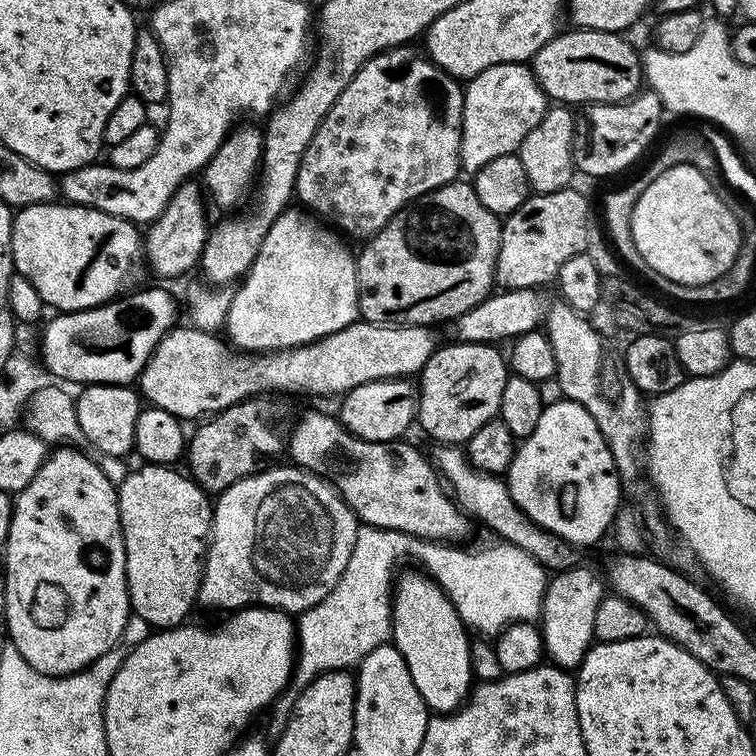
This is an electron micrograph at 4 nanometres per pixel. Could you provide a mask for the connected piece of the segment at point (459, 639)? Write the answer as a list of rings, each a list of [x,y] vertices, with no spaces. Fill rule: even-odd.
[[[401,571],[395,577],[391,643],[406,658],[410,678],[414,678],[414,686],[418,686],[429,710],[436,714],[455,712],[474,687],[470,632],[436,581],[416,571]]]

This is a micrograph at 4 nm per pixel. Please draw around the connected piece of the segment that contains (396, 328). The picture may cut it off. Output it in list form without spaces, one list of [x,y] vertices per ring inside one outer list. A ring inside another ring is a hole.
[[[357,322],[309,344],[257,353],[237,350],[231,343],[223,339],[220,341],[220,336],[215,332],[203,332],[191,326],[180,327],[173,326],[158,342],[154,354],[150,354],[146,366],[140,372],[138,392],[151,407],[166,410],[179,416],[184,422],[207,417],[222,411],[226,406],[259,397],[261,394],[272,394],[268,392],[309,392],[312,396],[340,398],[345,392],[354,390],[354,386],[362,386],[362,382],[412,378],[424,369],[430,354],[438,347],[436,336],[432,333],[435,331],[418,324]]]

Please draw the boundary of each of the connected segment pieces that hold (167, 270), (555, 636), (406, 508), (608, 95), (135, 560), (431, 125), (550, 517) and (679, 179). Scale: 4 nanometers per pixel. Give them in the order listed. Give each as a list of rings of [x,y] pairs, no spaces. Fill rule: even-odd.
[[[199,183],[183,184],[174,198],[170,198],[166,210],[162,210],[158,219],[147,225],[142,236],[142,256],[158,275],[184,276],[199,265],[210,231],[210,219],[204,213],[204,200],[206,204],[206,196]]]
[[[573,566],[560,570],[548,581],[544,605],[540,611],[540,633],[544,635],[544,650],[551,663],[565,669],[579,669],[584,655],[594,643],[594,613],[606,594],[606,584],[592,568]]]
[[[304,412],[300,416],[300,421],[297,422],[296,424],[296,429],[293,430],[292,432],[292,437],[289,435],[286,440],[286,452],[287,455],[292,455],[292,460],[291,463],[295,465],[297,468],[304,468],[308,472],[312,472],[315,476],[322,476],[324,477],[325,480],[328,481],[328,483],[332,484],[335,486],[336,491],[339,492],[340,497],[348,503],[350,506],[350,510],[356,515],[357,521],[359,521],[360,524],[369,524],[370,526],[374,526],[375,528],[385,528],[386,530],[394,530],[395,532],[405,532],[406,534],[410,534],[411,536],[417,536],[420,540],[434,540],[437,542],[464,542],[467,540],[464,540],[468,536],[468,524],[470,525],[470,520],[467,515],[462,511],[461,507],[459,504],[456,503],[455,499],[449,493],[446,491],[445,485],[442,483],[442,478],[440,474],[436,471],[435,467],[433,466],[433,463],[428,460],[426,457],[423,456],[422,453],[419,452],[418,449],[415,448],[414,445],[412,444],[404,444],[405,442],[401,442],[400,440],[392,440],[390,443],[386,442],[366,442],[362,438],[358,438],[355,436],[348,428],[344,428],[341,426],[339,419],[335,415],[332,416],[327,416],[326,413],[324,412]]]
[[[577,28],[571,31],[566,34],[557,33],[546,46],[542,46],[537,54],[532,56],[530,67],[545,95],[551,101],[570,106],[620,104],[622,101],[632,99],[641,89],[644,80],[639,51],[636,52],[633,46],[624,40],[626,38],[619,33]]]
[[[167,464],[139,465],[121,484],[118,484],[116,501],[120,511],[120,529],[124,535],[126,550],[126,582],[128,603],[137,616],[146,618],[156,630],[178,628],[189,619],[192,603],[197,603],[200,594],[200,573],[204,571],[204,557],[212,530],[213,501],[191,475],[175,472]]]
[[[401,46],[390,48],[386,52],[379,52],[377,56],[370,58],[360,67],[358,74],[350,78],[346,90],[338,94],[334,106],[330,106],[326,118],[322,118],[318,130],[314,130],[314,138],[310,138],[310,146],[306,146],[306,154],[302,154],[302,162],[298,166],[295,199],[301,200],[299,203],[309,213],[315,214],[321,221],[327,222],[333,229],[343,233],[345,237],[353,236],[354,239],[360,240],[359,242],[366,242],[374,234],[378,234],[378,230],[382,230],[382,226],[386,226],[386,222],[390,222],[390,218],[394,218],[394,214],[401,212],[407,204],[412,203],[419,196],[424,196],[427,192],[433,192],[436,188],[452,183],[462,172],[460,143],[462,142],[462,118],[464,117],[464,88],[461,81],[443,72],[434,61],[428,59],[419,47],[416,47],[417,49],[412,47],[416,46]]]
[[[558,400],[549,403],[538,418],[538,426],[534,434],[523,437],[524,444],[515,449],[512,461],[506,473],[506,483],[510,490],[510,498],[539,528],[545,532],[553,532],[562,537],[567,544],[596,544],[604,535],[609,535],[614,521],[621,511],[622,485],[620,475],[614,462],[614,454],[610,454],[610,446],[606,438],[598,430],[598,422],[590,418],[590,414],[582,406],[572,400]]]
[[[689,164],[674,166],[648,183],[632,215],[634,246],[638,246],[638,254],[646,258],[646,266],[658,270],[662,278],[670,278],[670,282],[679,284],[709,284],[730,270],[740,253],[742,233],[729,201],[724,201],[716,191],[717,185]]]

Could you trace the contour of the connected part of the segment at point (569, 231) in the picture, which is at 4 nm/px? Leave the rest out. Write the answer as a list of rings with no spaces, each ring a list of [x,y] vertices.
[[[569,186],[560,188],[557,192],[537,192],[529,195],[526,202],[522,202],[522,206],[518,206],[518,210],[514,210],[509,216],[503,217],[500,225],[500,245],[498,246],[498,262],[496,263],[496,284],[501,289],[509,288],[534,288],[543,289],[543,284],[552,284],[556,275],[562,270],[562,265],[570,258],[581,255],[585,251],[584,248],[588,244],[588,200],[580,192],[575,192],[575,187]]]

